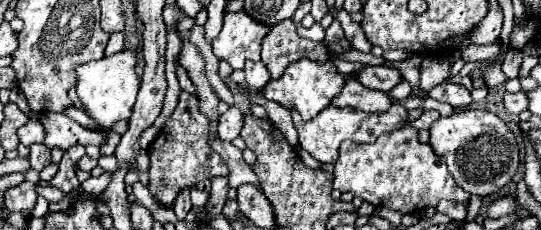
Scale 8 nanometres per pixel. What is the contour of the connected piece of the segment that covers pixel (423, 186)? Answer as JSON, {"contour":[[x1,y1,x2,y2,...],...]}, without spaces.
{"contour":[[412,126,384,134,372,144,356,144,346,140,340,146,338,162,334,164,334,188,340,192,352,192,378,208,392,208,402,214,422,212,424,208,436,206,444,198,454,202,470,200,468,192,452,180,444,160,432,152,430,144,418,140,416,128]]}

